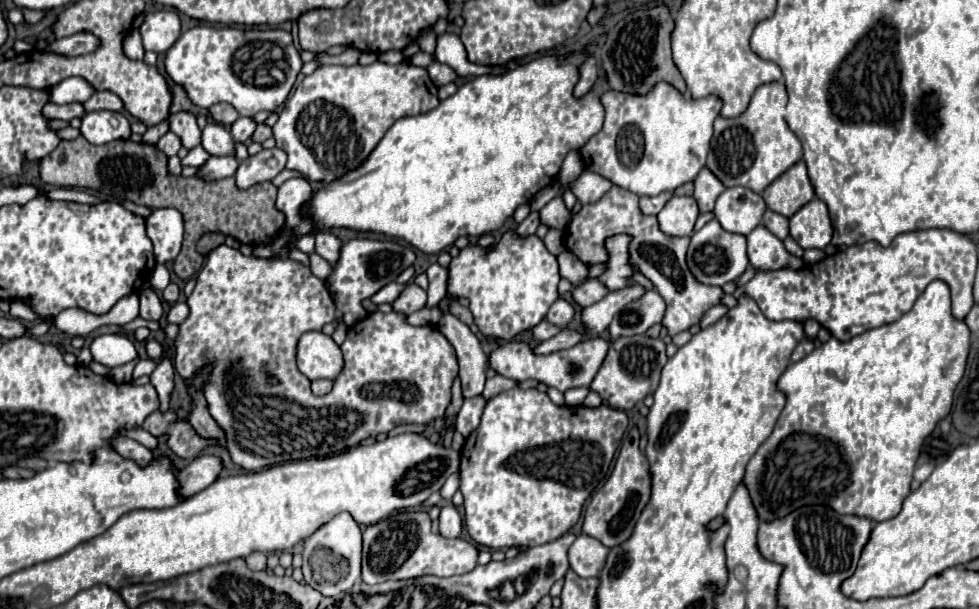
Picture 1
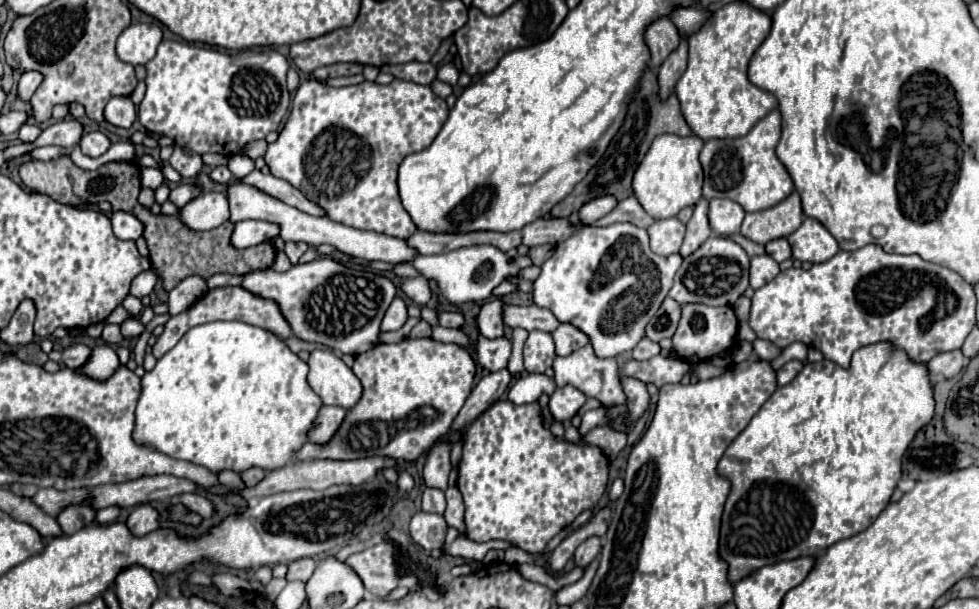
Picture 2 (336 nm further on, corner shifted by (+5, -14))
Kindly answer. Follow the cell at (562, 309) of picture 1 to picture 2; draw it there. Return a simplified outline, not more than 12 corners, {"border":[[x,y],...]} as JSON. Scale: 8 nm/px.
{"border":[[529,332],[527,372],[545,372],[555,360],[551,334]]}

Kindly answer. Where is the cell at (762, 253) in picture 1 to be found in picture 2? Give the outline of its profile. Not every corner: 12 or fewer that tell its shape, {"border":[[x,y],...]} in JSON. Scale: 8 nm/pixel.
{"border":[[763,254],[751,258],[755,290],[779,274],[779,264]]}

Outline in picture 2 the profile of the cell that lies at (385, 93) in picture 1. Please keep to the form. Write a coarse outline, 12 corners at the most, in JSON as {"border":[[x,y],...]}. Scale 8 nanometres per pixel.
{"border":[[303,82],[265,162],[327,216],[407,238],[429,86]]}

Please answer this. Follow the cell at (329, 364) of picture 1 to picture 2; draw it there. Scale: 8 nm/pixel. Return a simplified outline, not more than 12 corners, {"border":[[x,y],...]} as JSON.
{"border":[[313,350],[307,382],[323,404],[351,408],[361,382],[329,350]]}

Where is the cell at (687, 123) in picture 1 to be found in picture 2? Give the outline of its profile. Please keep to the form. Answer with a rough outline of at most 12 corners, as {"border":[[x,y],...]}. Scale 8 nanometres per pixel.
{"border":[[661,134],[633,192],[655,220],[691,218],[703,140]]}

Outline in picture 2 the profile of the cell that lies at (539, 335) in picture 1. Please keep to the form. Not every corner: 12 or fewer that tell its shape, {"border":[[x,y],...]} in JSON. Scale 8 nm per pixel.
{"border":[[478,334],[477,362],[489,372],[507,366],[511,342]]}

